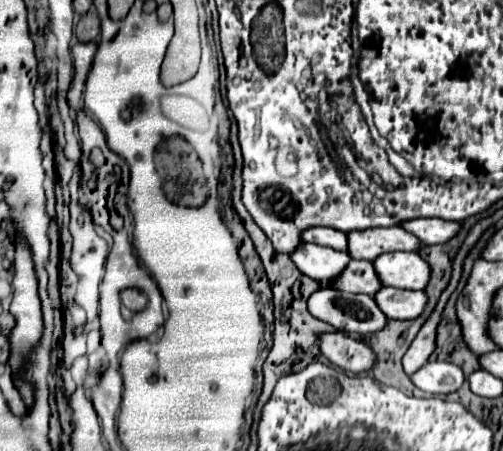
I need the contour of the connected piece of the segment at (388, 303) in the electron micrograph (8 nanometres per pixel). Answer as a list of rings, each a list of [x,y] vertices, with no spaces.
[[[380,287],[374,293],[374,301],[388,319],[414,319],[424,311],[426,293],[394,289],[394,287]]]

